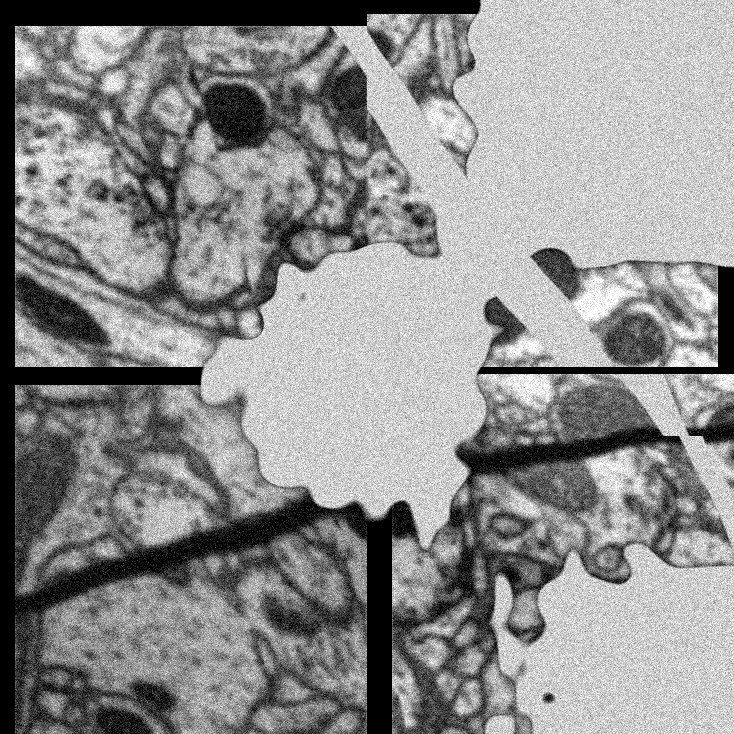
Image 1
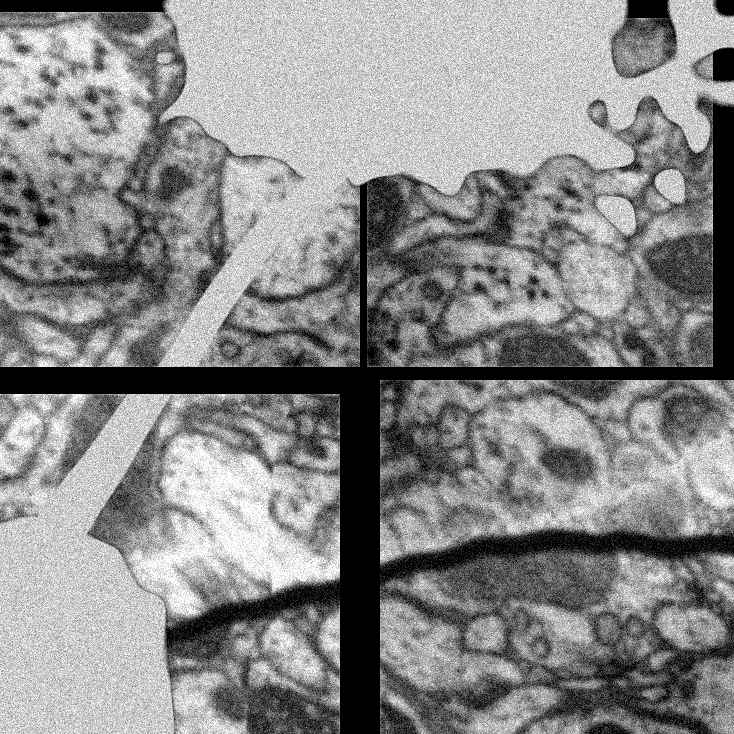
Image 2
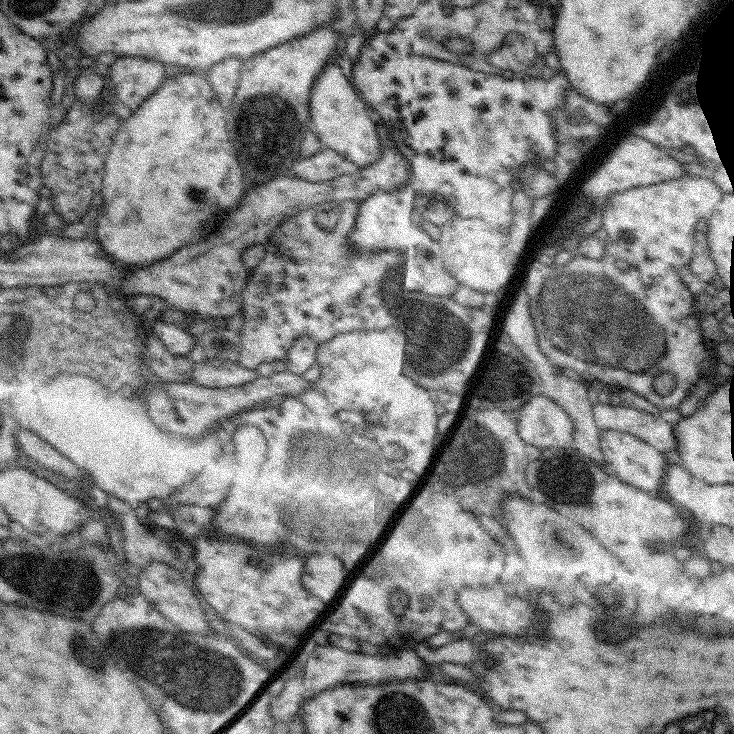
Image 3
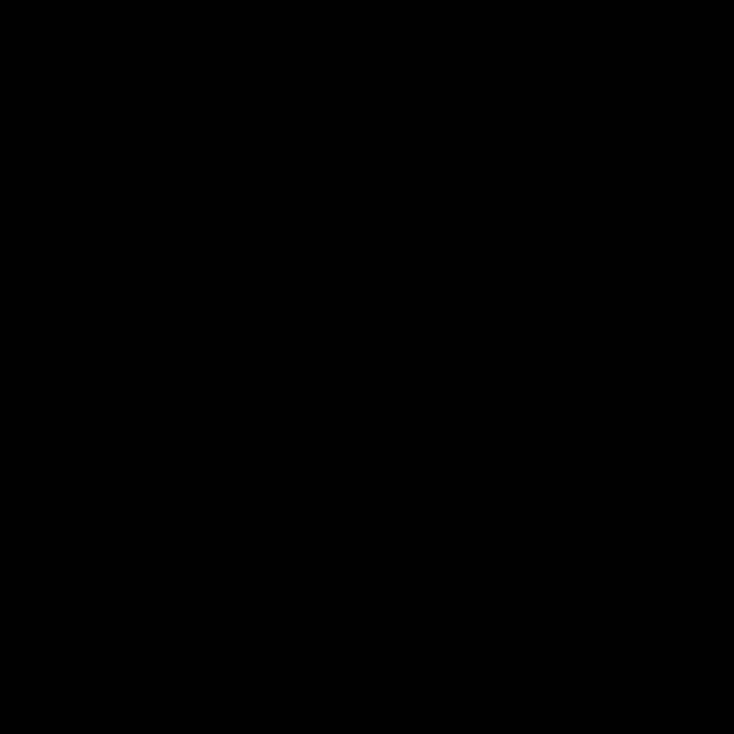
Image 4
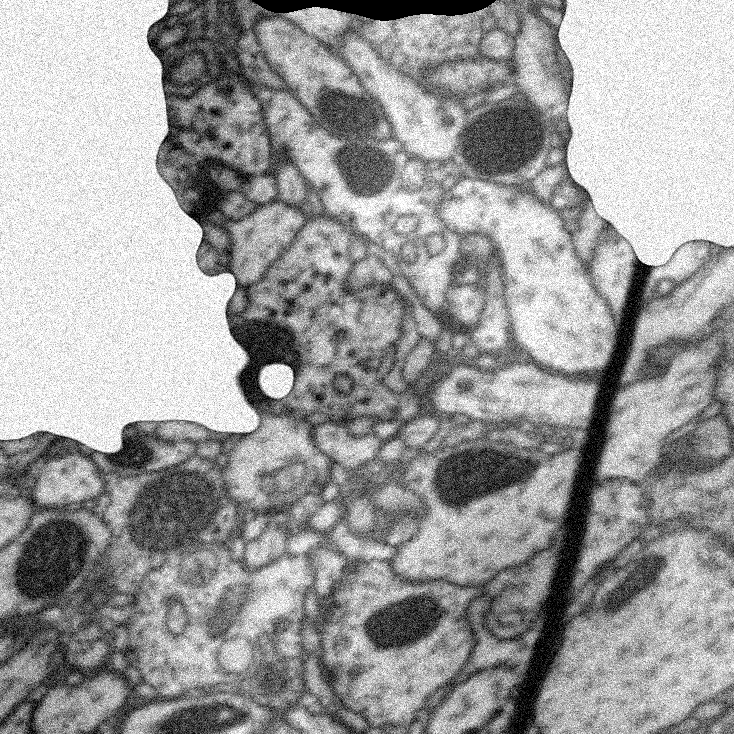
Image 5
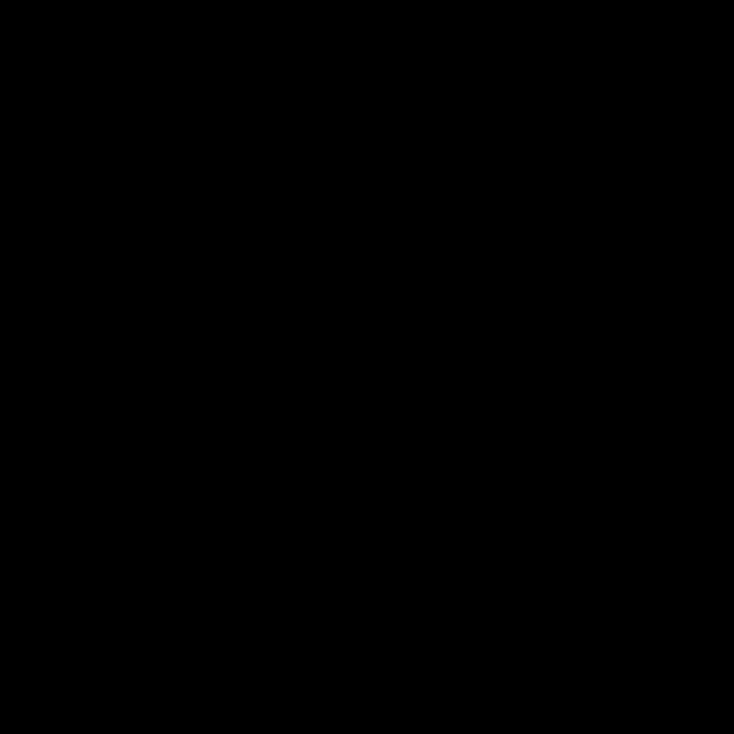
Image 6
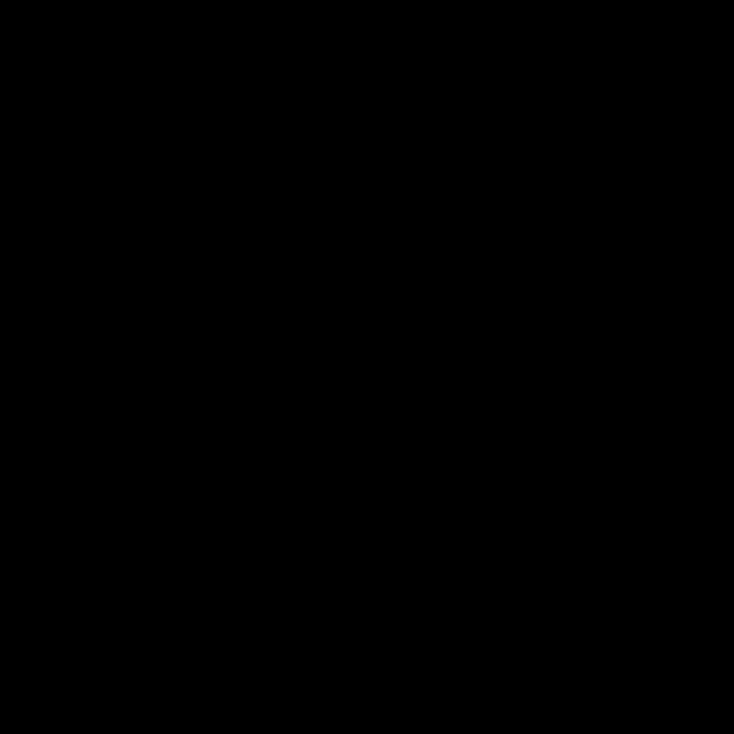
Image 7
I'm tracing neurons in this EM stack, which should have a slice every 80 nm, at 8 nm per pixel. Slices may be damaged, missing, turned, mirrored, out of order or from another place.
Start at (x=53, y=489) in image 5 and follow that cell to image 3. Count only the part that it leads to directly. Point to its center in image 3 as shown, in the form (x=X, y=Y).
(x=541, y=423)

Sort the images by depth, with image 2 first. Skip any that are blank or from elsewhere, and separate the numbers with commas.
2, 3, 1, 5

